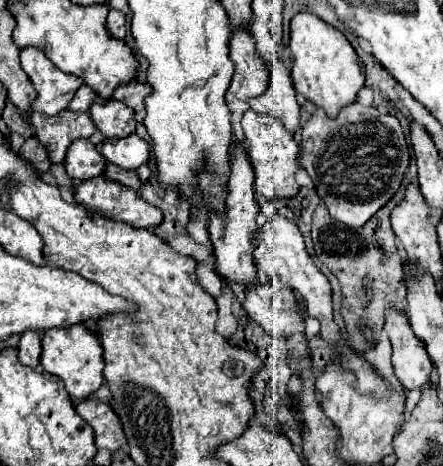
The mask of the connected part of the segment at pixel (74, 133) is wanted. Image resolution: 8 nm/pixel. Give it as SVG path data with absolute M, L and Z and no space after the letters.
M63 110L57 116L33 112L31 122L39 142L47 148L51 162L63 162L65 152L73 140L89 138L97 130L89 112L73 110Z

